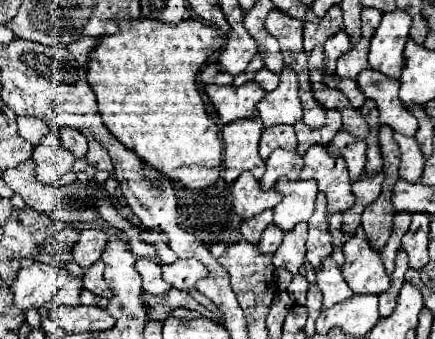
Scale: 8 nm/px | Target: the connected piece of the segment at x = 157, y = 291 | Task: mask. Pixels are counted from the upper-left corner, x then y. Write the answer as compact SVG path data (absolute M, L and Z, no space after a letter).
M139 259L135 263L135 269L139 271L139 275L143 277L143 291L149 295L157 295L163 297L167 291L171 291L173 287L169 283L165 283L161 279L161 269L157 267L157 263L153 259Z

